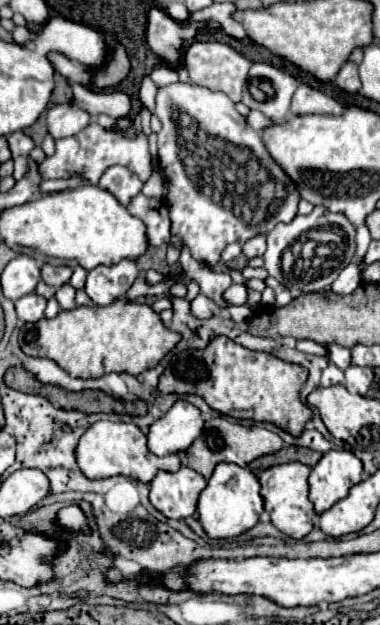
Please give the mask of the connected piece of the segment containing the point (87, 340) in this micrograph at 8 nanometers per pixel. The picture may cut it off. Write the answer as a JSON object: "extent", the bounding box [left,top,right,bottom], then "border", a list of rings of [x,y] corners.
{"extent":[19,299,181,379],"border":[[[117,299],[107,307],[73,307],[69,311],[59,311],[53,319],[25,323],[19,333],[19,347],[25,355],[47,357],[59,363],[69,375],[89,379],[113,371],[139,375],[155,367],[179,339],[181,335],[169,331],[149,305]]]}

